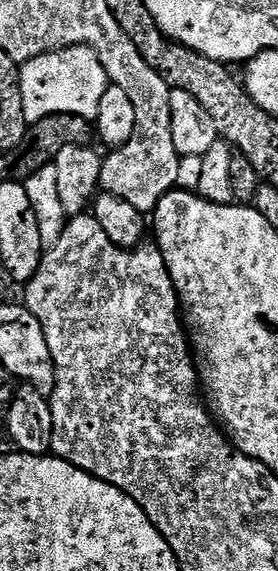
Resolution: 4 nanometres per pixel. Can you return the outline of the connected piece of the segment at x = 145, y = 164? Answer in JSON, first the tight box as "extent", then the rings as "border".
{"extent":[98,52,182,215],"border":[[[113,52],[111,54],[112,61],[116,66],[111,66],[110,81],[111,84],[122,87],[122,91],[126,91],[126,95],[130,95],[130,103],[134,103],[136,108],[136,130],[130,135],[130,139],[126,144],[119,146],[115,151],[109,152],[103,158],[101,163],[101,175],[98,182],[99,188],[105,193],[114,195],[118,199],[126,199],[126,203],[130,203],[130,207],[134,207],[142,215],[148,215],[156,208],[156,204],[173,189],[177,188],[180,177],[180,164],[182,158],[174,147],[174,135],[170,127],[170,95],[172,89],[162,79],[162,75],[158,75],[158,71],[154,71],[154,67],[144,65],[136,69],[137,62],[124,61],[128,60],[123,53]]]}

